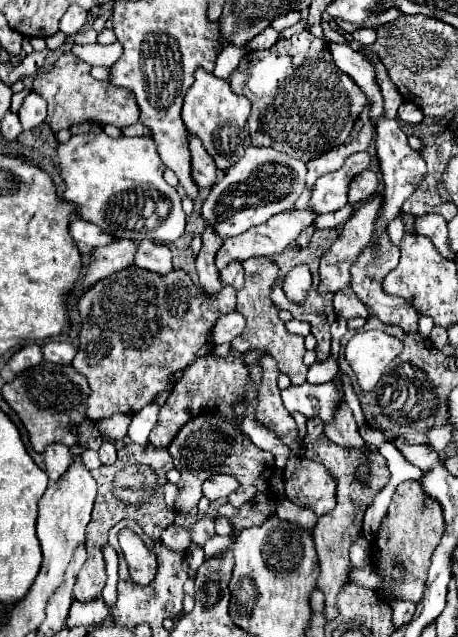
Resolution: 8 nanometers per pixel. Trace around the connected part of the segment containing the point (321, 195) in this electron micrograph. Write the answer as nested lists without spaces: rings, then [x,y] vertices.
[[[366,151],[352,153],[338,171],[322,175],[314,183],[310,191],[308,209],[316,215],[342,209],[348,203],[348,185],[352,177],[364,169],[370,169],[370,155]]]

